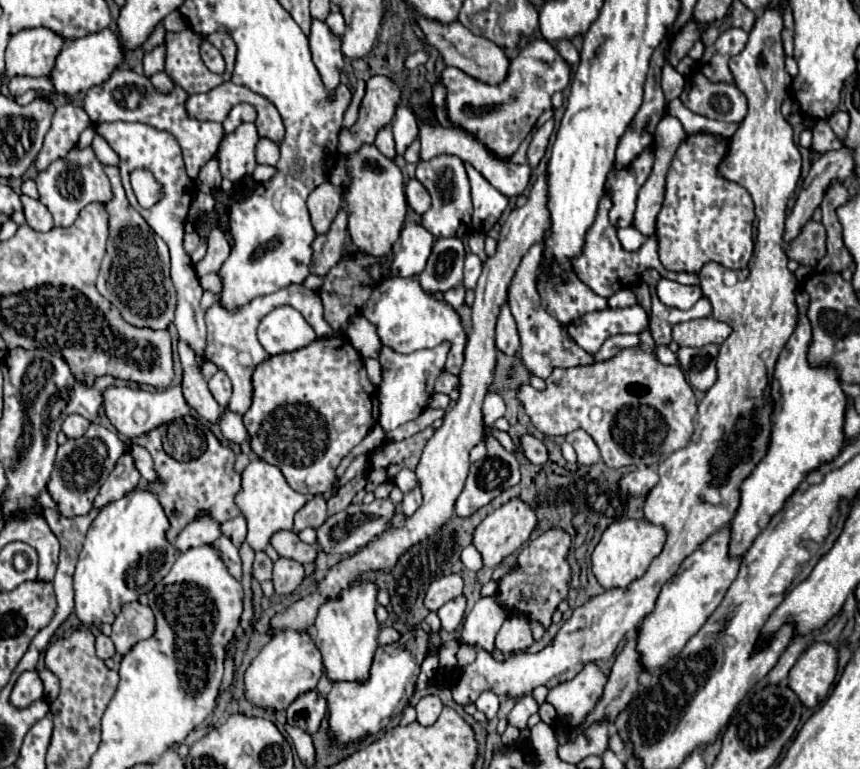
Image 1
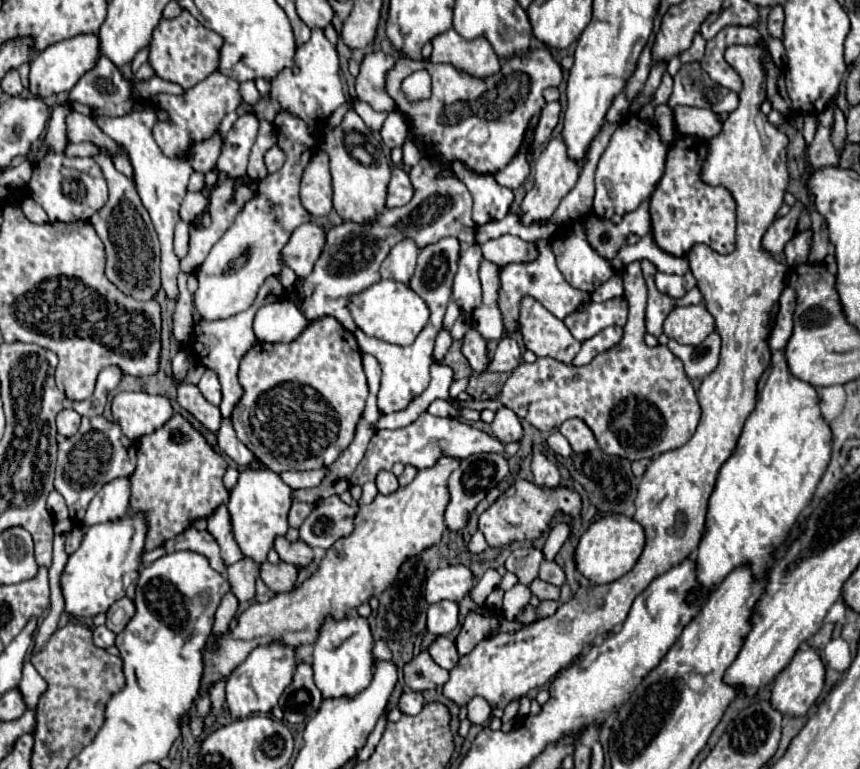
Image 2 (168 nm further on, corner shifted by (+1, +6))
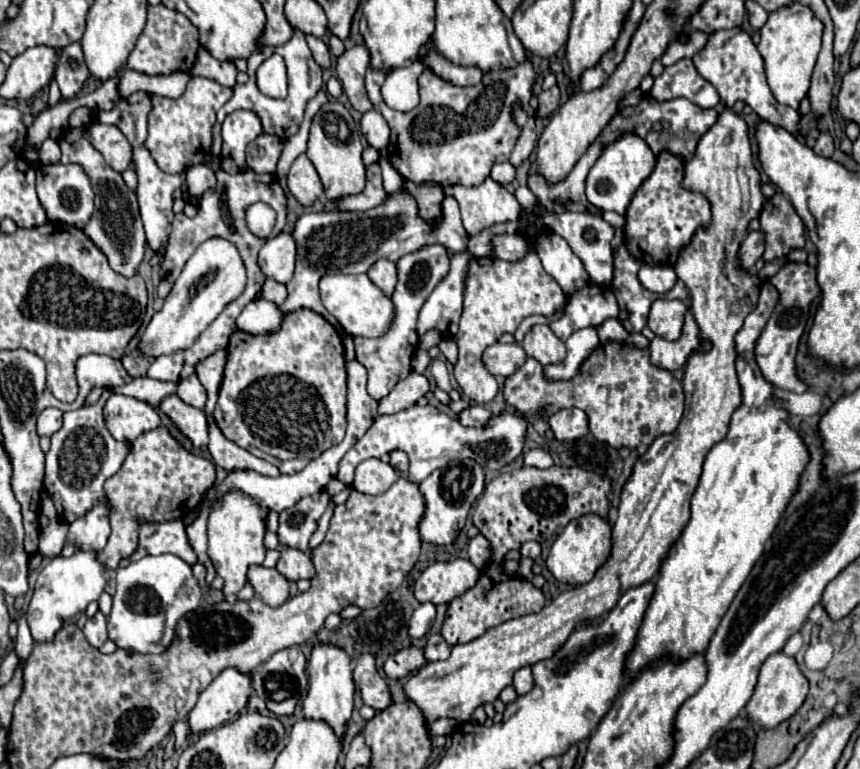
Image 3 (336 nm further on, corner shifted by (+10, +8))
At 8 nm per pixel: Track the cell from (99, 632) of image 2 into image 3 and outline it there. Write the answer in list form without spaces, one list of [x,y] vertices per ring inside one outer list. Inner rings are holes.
[[[98,611],[94,617],[90,617],[84,625],[84,635],[88,639],[88,643],[92,647],[100,647],[106,639],[108,639],[108,633],[106,633],[106,617]]]

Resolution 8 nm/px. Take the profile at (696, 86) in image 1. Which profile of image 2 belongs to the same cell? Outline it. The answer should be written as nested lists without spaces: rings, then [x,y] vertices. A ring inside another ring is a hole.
[[[699,63],[683,65],[673,79],[673,95],[667,103],[671,109],[675,109],[677,105],[689,105],[705,107],[719,115],[729,115],[739,105],[739,95],[711,81]]]

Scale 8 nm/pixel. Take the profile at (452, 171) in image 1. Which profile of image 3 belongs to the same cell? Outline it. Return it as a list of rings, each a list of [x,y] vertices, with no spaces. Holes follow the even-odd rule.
[[[400,191],[382,205],[370,211],[322,211],[322,213],[304,213],[298,217],[292,229],[296,241],[296,271],[288,287],[288,299],[282,303],[282,313],[296,309],[312,309],[320,313],[328,323],[340,329],[338,321],[326,311],[320,301],[318,281],[326,273],[366,273],[372,263],[378,259],[398,261],[402,255],[418,251],[428,245],[444,245],[448,253],[464,253],[468,245],[468,233],[462,227],[460,207],[454,197],[442,201],[442,217],[438,225],[428,225],[416,213],[412,197]]]

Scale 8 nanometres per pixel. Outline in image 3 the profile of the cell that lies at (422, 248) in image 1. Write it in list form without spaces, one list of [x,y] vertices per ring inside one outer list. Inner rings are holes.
[[[380,259],[368,269],[366,275],[384,295],[392,295],[396,287],[396,263],[388,259]]]

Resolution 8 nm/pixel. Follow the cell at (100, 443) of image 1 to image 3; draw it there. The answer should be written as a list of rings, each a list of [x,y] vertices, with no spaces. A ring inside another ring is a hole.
[[[104,387],[100,401],[94,407],[80,407],[76,411],[66,411],[62,427],[52,435],[52,447],[46,453],[46,493],[56,505],[58,515],[72,523],[74,519],[86,515],[98,499],[102,503],[108,499],[102,485],[104,481],[120,469],[126,455],[130,453],[130,443],[118,443],[104,425],[102,407],[112,395],[110,387]]]

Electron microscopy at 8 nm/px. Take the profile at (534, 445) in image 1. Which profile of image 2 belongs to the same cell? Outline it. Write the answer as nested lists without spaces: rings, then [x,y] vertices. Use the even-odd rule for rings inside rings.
[[[499,409],[493,423],[491,423],[491,429],[493,433],[497,435],[499,441],[503,443],[519,443],[523,439],[523,427],[521,427],[521,421],[519,417],[515,415],[513,409]]]

